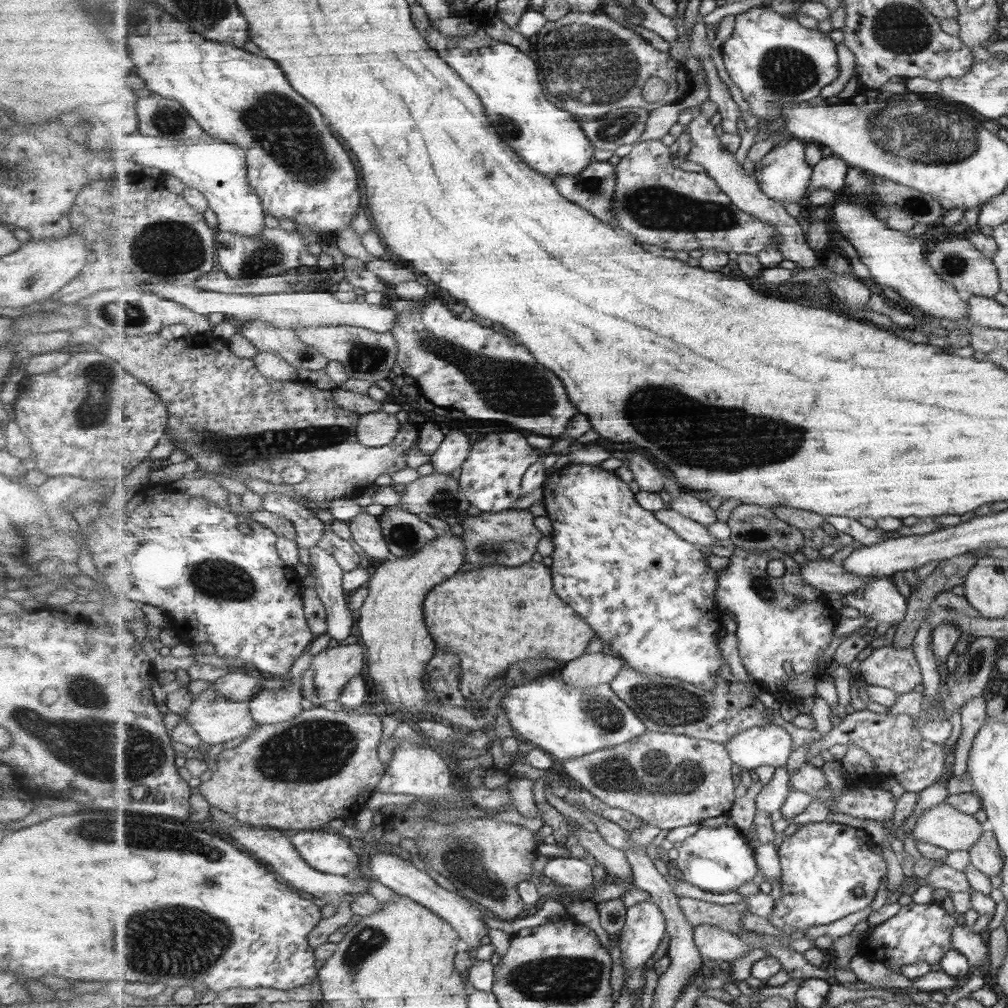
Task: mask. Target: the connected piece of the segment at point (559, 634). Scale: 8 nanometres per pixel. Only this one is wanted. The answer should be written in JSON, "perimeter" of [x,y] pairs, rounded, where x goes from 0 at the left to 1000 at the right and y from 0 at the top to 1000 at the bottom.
{"perimeter":[[[525,557],[512,563],[483,561],[455,566],[426,587],[421,605],[426,627],[433,636],[432,651],[422,663],[424,684],[431,688],[435,698],[459,702],[462,692],[475,694],[484,677],[494,671],[503,671],[503,663],[509,657],[539,651],[562,659],[578,651],[591,632],[587,620],[553,591],[548,563],[541,562],[537,557]]]}

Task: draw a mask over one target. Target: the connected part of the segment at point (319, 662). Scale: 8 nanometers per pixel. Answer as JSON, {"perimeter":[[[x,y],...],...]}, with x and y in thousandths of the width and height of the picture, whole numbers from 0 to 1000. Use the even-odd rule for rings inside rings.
{"perimeter":[[[328,639],[322,645],[310,653],[307,664],[301,668],[301,688],[307,700],[318,700],[321,696],[330,696],[337,693],[341,683],[346,677],[360,669],[364,660],[364,641],[362,639]]]}

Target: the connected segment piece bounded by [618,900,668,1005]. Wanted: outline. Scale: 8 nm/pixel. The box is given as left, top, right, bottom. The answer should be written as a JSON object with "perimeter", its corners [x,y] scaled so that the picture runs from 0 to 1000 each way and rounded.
{"perimeter":[[[648,893],[632,895],[623,900],[620,910],[621,919],[614,929],[615,953],[620,961],[620,976],[626,984],[625,988],[628,992],[628,997],[632,996],[638,986],[640,980],[640,956],[650,948],[652,940],[656,938],[656,935],[663,929],[662,910],[660,906],[654,902],[654,898]]]}

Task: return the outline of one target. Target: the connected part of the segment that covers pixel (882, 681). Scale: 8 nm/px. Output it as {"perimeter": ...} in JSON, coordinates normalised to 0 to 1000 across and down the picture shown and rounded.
{"perimeter":[[[885,640],[872,642],[863,647],[859,654],[852,659],[852,669],[862,680],[870,680],[878,683],[884,683],[891,688],[898,688],[909,685],[912,679],[915,679],[917,671],[912,654],[908,650],[908,644],[904,642],[888,642]]]}

